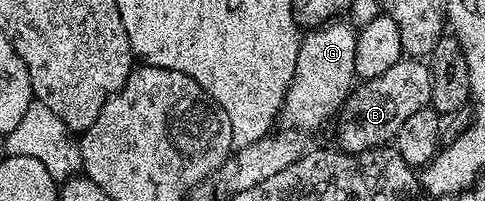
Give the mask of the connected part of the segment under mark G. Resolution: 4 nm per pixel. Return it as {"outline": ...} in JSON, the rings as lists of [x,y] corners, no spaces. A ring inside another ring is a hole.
{"outline":[[[338,18],[328,24],[322,24],[320,28],[309,30],[301,37],[301,49],[299,58],[295,62],[295,78],[285,95],[285,101],[281,107],[280,123],[289,128],[298,128],[301,132],[313,132],[328,122],[334,114],[340,113],[344,103],[349,99],[350,92],[355,87],[357,75],[355,74],[355,42],[358,29],[344,24],[344,19]]]}

